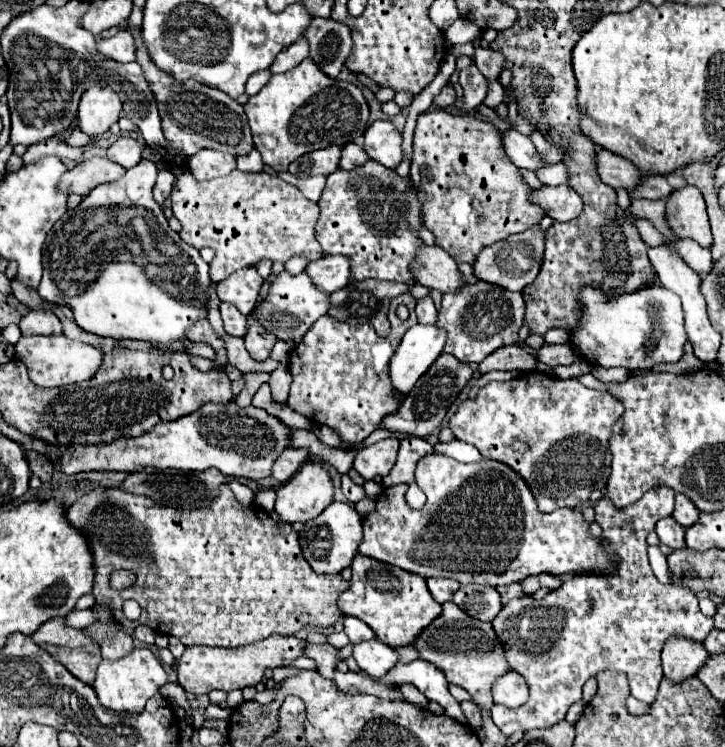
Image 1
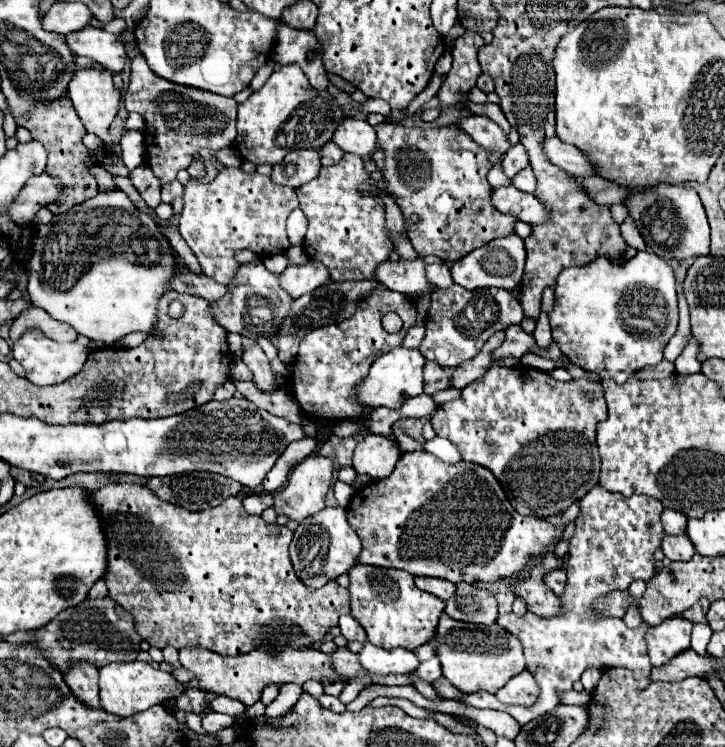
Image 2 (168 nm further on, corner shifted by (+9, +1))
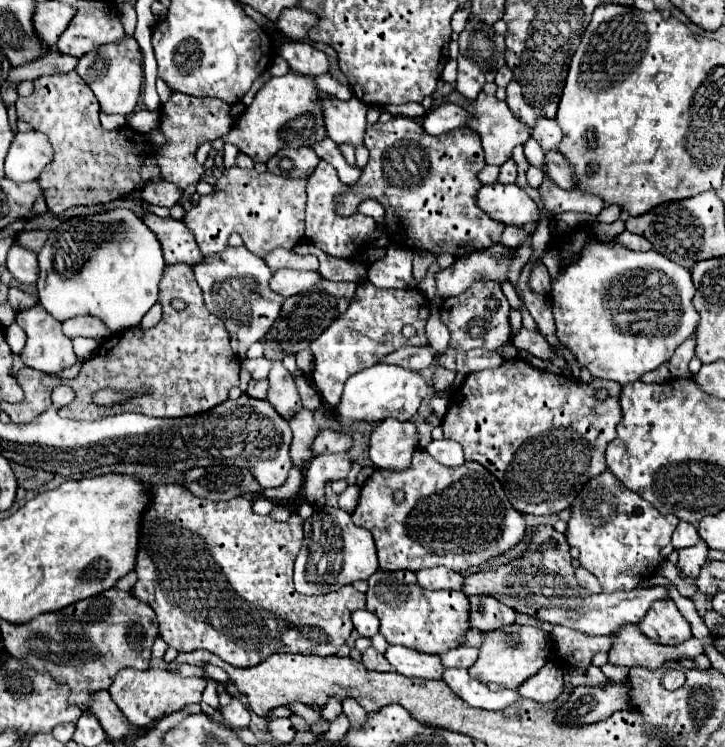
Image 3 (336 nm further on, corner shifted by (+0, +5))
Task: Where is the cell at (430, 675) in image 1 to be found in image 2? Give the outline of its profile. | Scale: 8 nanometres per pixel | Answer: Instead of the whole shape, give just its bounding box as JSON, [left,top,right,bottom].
[416,656,442,682]

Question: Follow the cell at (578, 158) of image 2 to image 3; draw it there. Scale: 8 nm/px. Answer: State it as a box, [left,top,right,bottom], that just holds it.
[531,120,563,152]

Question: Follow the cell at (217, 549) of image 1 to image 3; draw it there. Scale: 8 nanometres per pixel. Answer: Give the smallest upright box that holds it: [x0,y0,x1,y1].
[131,484,365,668]

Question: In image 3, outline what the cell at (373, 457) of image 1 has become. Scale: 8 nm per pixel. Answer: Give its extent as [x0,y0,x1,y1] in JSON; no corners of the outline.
[369,420,417,470]

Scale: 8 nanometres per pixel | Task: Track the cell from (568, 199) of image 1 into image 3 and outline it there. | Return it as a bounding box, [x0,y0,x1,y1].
[477,184,541,226]

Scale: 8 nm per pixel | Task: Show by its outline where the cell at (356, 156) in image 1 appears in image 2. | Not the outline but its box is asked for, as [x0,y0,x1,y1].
[320,142,344,166]

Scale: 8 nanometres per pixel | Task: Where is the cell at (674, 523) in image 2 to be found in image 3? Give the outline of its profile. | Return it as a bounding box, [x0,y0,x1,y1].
[673,522,699,550]

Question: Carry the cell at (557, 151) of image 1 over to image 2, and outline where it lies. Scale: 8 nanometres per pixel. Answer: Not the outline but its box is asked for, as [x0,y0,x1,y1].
[502,144,528,178]

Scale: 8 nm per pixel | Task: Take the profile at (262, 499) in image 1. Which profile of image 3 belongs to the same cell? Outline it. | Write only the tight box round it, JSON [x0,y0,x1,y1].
[253,496,281,516]

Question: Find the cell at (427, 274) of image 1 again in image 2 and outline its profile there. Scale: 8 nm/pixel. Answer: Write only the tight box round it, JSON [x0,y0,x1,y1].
[374,256,432,294]

